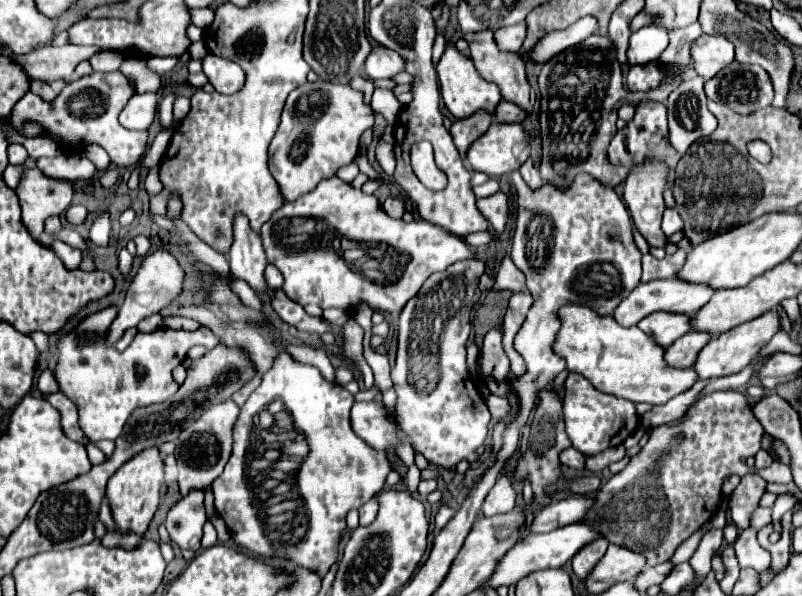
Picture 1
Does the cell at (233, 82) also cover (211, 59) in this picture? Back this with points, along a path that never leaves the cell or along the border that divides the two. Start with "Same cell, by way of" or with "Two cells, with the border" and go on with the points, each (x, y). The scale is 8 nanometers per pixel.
Same cell, by way of (222, 65)

